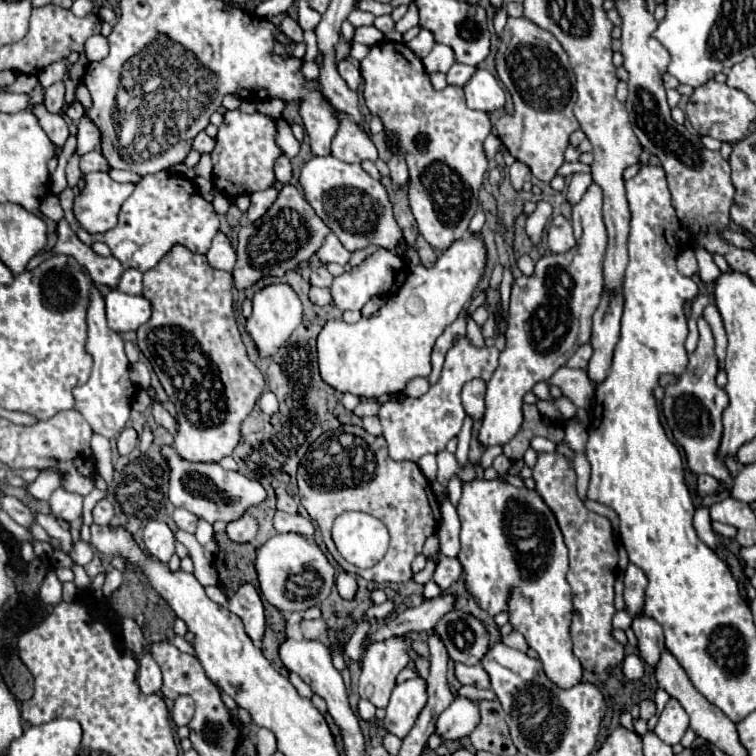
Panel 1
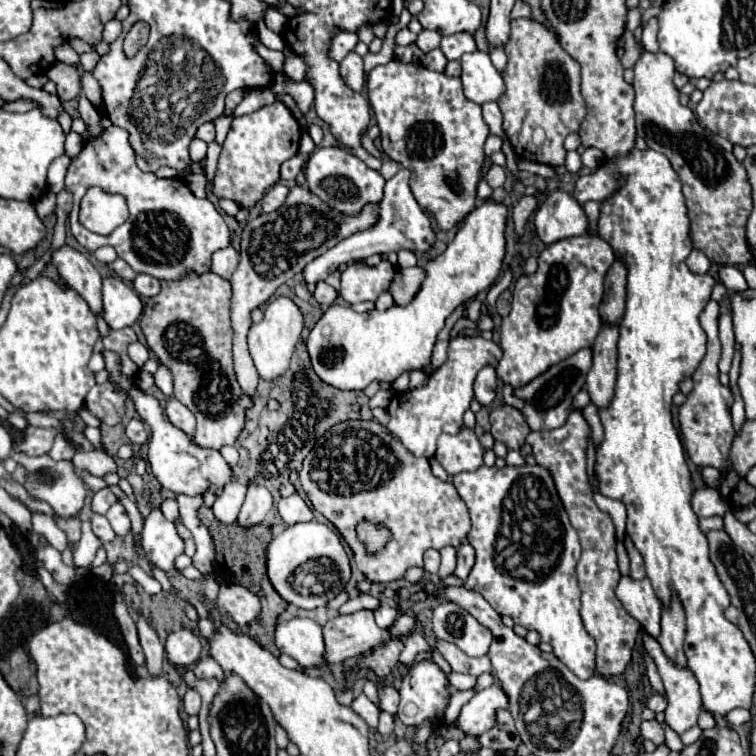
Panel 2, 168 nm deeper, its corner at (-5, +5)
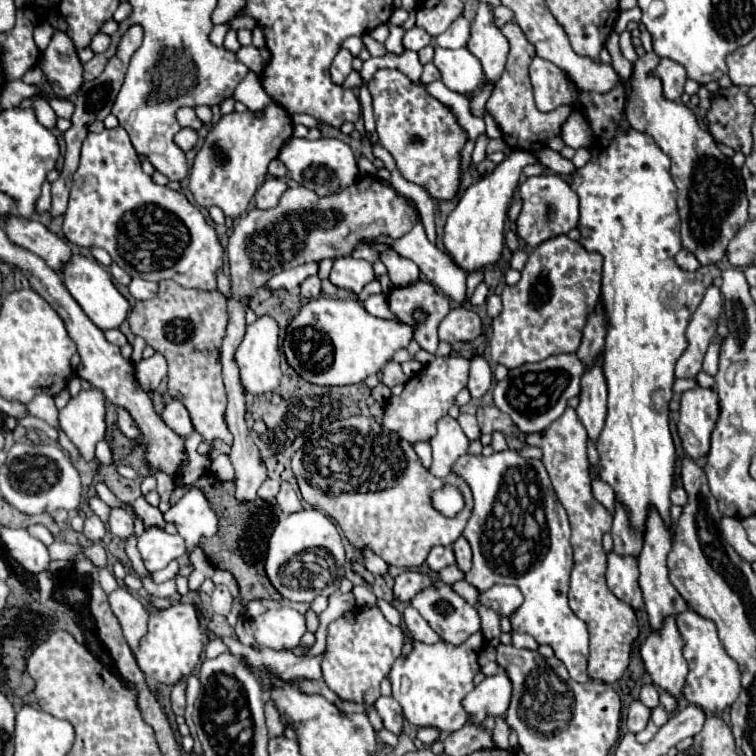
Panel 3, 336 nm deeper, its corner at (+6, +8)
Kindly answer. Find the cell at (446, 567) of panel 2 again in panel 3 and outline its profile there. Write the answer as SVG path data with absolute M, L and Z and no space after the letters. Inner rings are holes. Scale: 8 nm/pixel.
M447 565L445 569L441 569L441 571L439 571L439 577L441 577L447 585L453 585L455 581L463 579L463 573L461 573L455 565Z

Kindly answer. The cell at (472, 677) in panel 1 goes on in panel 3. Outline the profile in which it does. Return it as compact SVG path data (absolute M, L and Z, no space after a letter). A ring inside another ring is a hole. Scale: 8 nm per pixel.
M409 605L403 611L403 621L405 621L405 627L407 627L409 635L415 641L423 641L423 643L437 643L437 641L441 641L441 637L429 627L429 623L419 615L419 611L415 607Z

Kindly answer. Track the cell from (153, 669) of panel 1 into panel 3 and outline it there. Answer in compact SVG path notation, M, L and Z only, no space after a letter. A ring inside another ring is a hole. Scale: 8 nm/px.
M123 587L109 593L109 605L123 627L123 635L125 635L129 647L133 651L137 651L141 639L147 635L147 623L149 623L147 609L141 605L141 601L137 597L133 597Z

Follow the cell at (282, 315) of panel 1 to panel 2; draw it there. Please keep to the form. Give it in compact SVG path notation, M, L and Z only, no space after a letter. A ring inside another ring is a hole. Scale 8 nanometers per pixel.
M286 296L276 298L272 304L266 306L264 310L264 320L260 324L254 324L248 332L248 346L250 346L250 354L254 360L254 366L260 374L262 380L272 382L276 378L280 378L284 374L284 370L288 370L294 346L300 338L304 326L304 316L300 312L300 308Z

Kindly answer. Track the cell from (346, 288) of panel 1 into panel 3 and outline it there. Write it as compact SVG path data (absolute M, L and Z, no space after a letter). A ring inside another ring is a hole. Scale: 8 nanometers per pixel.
M341 257L333 263L331 275L329 275L331 283L353 291L353 293L361 293L361 289L375 279L373 273L373 265L363 261L363 259L351 259L351 257Z

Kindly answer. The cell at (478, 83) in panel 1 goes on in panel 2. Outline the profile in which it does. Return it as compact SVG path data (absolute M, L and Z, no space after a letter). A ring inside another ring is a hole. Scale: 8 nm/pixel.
M470 52L462 54L462 86L464 96L476 104L498 100L504 94L504 80L494 68L488 52Z

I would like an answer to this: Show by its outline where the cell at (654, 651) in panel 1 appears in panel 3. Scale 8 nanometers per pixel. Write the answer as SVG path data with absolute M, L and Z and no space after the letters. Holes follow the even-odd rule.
M611 551L607 565L607 587L617 599L625 601L633 609L643 609L643 593L639 587L639 569L635 559L621 559Z

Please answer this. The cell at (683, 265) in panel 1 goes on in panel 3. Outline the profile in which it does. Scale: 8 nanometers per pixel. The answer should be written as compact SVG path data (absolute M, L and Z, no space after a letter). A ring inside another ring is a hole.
M681 249L681 251L675 255L675 261L677 261L677 265L679 265L681 269L685 269L685 271L695 271L695 269L701 267L701 263L697 261L697 257L695 257L693 253L689 253L687 249Z

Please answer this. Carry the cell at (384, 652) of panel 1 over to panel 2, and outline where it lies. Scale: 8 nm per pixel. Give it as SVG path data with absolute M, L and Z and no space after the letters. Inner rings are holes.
M382 684L380 690L378 690L378 696L380 696L380 708L392 716L396 716L398 712L398 702L400 702L400 694L398 690L392 686L392 684Z

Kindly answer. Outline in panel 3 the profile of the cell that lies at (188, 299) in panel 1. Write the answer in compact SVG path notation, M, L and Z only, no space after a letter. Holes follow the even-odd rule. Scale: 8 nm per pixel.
M161 281L157 297L151 301L137 301L129 313L131 331L143 337L157 353L161 353L169 363L169 383L167 391L173 399L181 401L193 421L193 427L207 443L223 439L231 445L233 435L225 425L225 405L227 395L221 379L221 339L225 335L227 311L225 295L217 289L185 289L175 281Z

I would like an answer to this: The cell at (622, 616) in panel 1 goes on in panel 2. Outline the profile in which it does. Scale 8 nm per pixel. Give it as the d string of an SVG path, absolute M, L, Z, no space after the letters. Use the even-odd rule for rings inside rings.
M644 636L644 648L648 656L654 660L666 694L668 694L668 708L666 708L666 724L676 732L684 734L698 722L698 714L702 708L700 690L696 676L692 670L676 666L660 648L660 644L652 636Z

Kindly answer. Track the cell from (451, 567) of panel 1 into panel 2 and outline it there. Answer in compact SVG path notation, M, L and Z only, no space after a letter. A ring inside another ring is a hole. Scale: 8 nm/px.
M464 542L458 548L458 566L456 566L456 572L454 574L458 578L466 580L468 574L470 574L470 570L472 570L472 566L474 566L474 548L468 542Z

